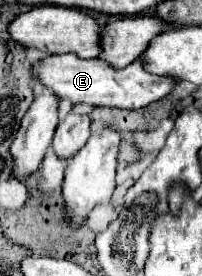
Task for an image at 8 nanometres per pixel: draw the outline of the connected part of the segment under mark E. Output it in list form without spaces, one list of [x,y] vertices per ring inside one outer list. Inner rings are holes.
[[[74,53],[52,55],[40,61],[38,81],[50,87],[60,99],[70,99],[72,103],[90,103],[96,107],[120,107],[120,109],[142,109],[162,97],[170,95],[176,81],[168,75],[152,75],[144,69],[142,59],[126,65],[124,69],[114,69],[104,59],[80,59]]]

